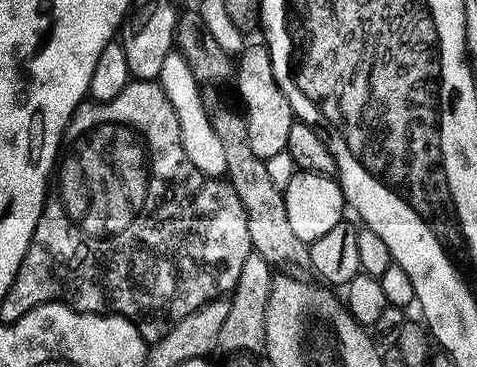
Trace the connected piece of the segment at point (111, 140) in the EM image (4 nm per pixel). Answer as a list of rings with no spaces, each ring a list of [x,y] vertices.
[[[132,80],[131,84],[125,87],[125,91],[121,91],[121,95],[113,99],[113,103],[80,105],[79,110],[67,125],[67,134],[63,137],[57,168],[49,185],[47,201],[53,207],[44,207],[39,220],[39,225],[45,225],[45,237],[31,240],[31,246],[23,260],[24,263],[29,263],[29,269],[27,269],[28,311],[25,311],[25,315],[29,315],[29,311],[42,305],[67,305],[79,313],[96,313],[102,317],[123,317],[138,327],[139,334],[147,342],[154,343],[165,339],[169,331],[177,327],[177,323],[189,319],[189,315],[201,311],[201,307],[234,294],[245,262],[253,252],[249,219],[241,203],[241,195],[237,195],[230,181],[206,177],[192,163],[183,146],[181,123],[177,119],[177,111],[173,103],[169,103],[169,95],[165,95],[162,85],[154,81]]]

